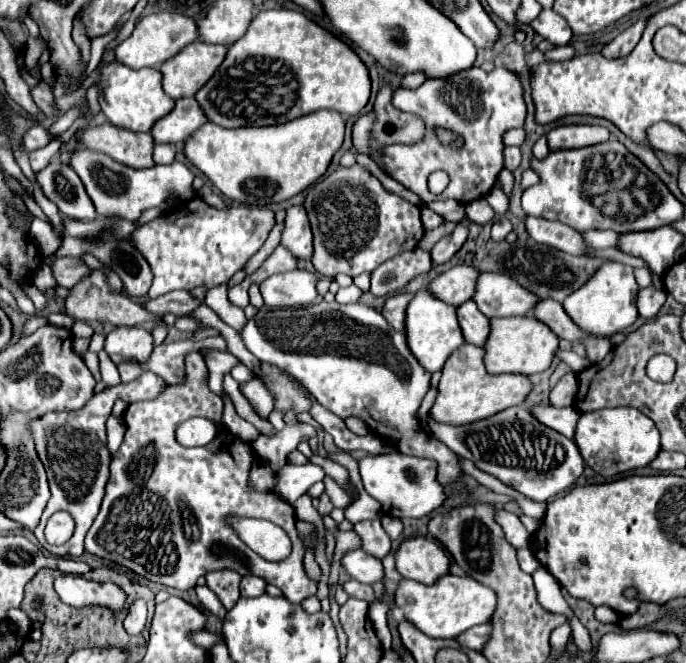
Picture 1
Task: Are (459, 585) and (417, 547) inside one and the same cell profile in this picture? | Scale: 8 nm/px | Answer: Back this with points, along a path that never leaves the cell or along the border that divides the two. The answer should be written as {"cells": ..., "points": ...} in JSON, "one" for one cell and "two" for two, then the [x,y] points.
{"cells":"two","points":[[402,577],[431,585],[441,576],[449,573]]}

